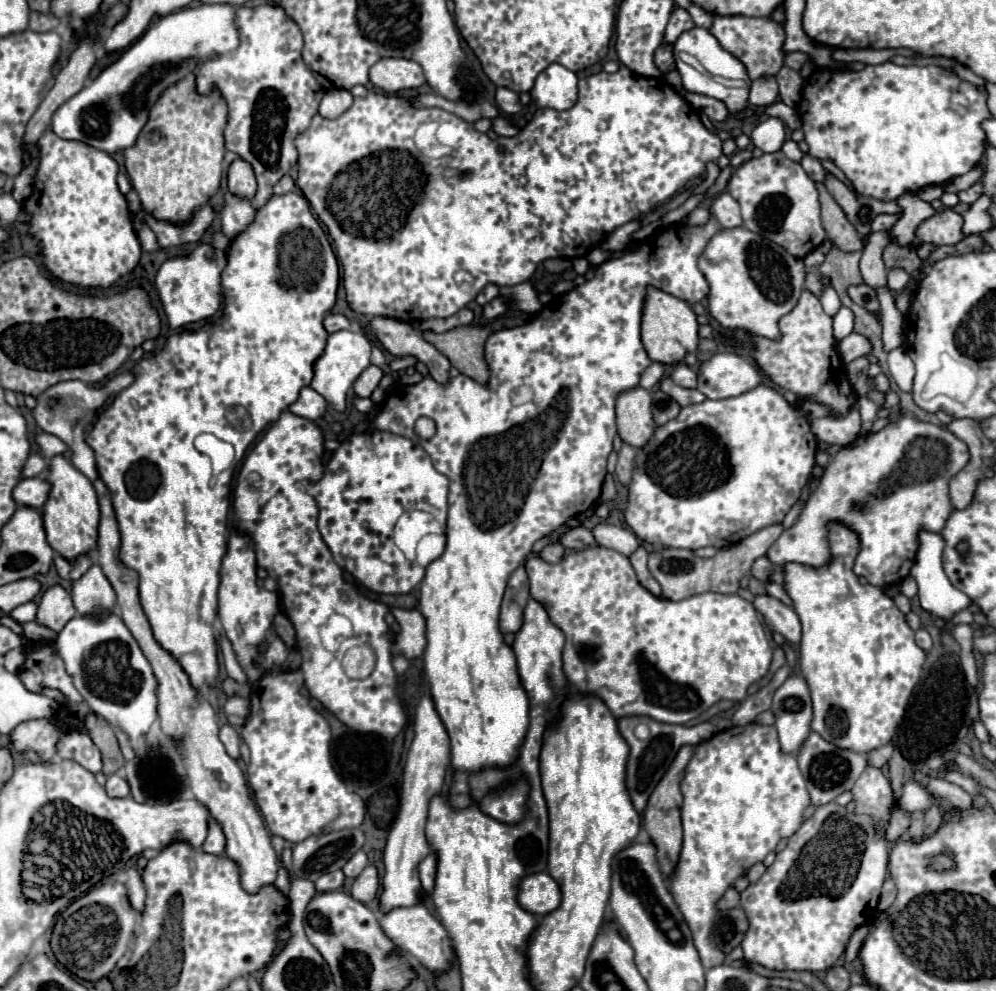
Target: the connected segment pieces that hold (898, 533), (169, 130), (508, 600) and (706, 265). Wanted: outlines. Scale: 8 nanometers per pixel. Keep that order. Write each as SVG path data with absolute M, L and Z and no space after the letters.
M903 414L897 422L887 424L881 432L861 436L855 442L855 448L845 448L837 456L833 456L833 460L827 464L825 476L821 478L815 494L805 504L799 520L773 542L767 556L779 568L783 568L787 562L821 566L829 562L827 522L839 520L853 528L861 540L861 552L855 560L857 576L863 576L869 584L889 588L909 576L919 548L919 532L941 532L941 528L945 526L945 520L953 512L947 484L965 466L967 460L969 450L965 442L957 440L945 426L927 424Z
M193 72L161 92L137 142L125 150L127 174L149 214L179 224L209 202L209 196L219 190L223 174L225 124L227 104L221 92L213 88L209 94L199 94Z
M519 566L507 582L505 596L501 602L501 614L499 614L499 628L503 634L517 632L521 628L523 610L529 600L529 578L525 572L525 566Z
M745 226L723 228L715 236L711 236L699 256L699 268L709 282L707 306L711 316L727 330L743 330L751 336L765 336L771 340L777 340L781 336L777 320L785 316L785 312L791 312L795 308L805 282L803 260L789 256L789 252L785 252L781 246L773 244L771 240L765 240L763 236L757 236L755 232L749 232Z

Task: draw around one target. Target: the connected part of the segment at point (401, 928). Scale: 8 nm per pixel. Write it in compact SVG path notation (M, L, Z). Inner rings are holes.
M415 904L407 908L393 908L389 912L383 912L379 918L379 924L385 936L397 944L397 948L405 950L409 956L419 960L431 972L443 972L453 962L453 950L451 950L451 940L449 940L447 930L439 922L439 918L433 916L423 904Z

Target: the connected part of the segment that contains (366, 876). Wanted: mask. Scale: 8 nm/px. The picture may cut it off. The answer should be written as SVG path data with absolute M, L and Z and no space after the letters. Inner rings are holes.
M369 864L353 882L353 898L359 902L371 902L379 892L379 872L373 864Z

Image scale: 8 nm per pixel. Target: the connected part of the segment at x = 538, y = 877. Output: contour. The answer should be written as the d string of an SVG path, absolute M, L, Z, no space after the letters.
M547 872L529 874L517 886L517 902L527 912L545 916L561 902L561 890Z

